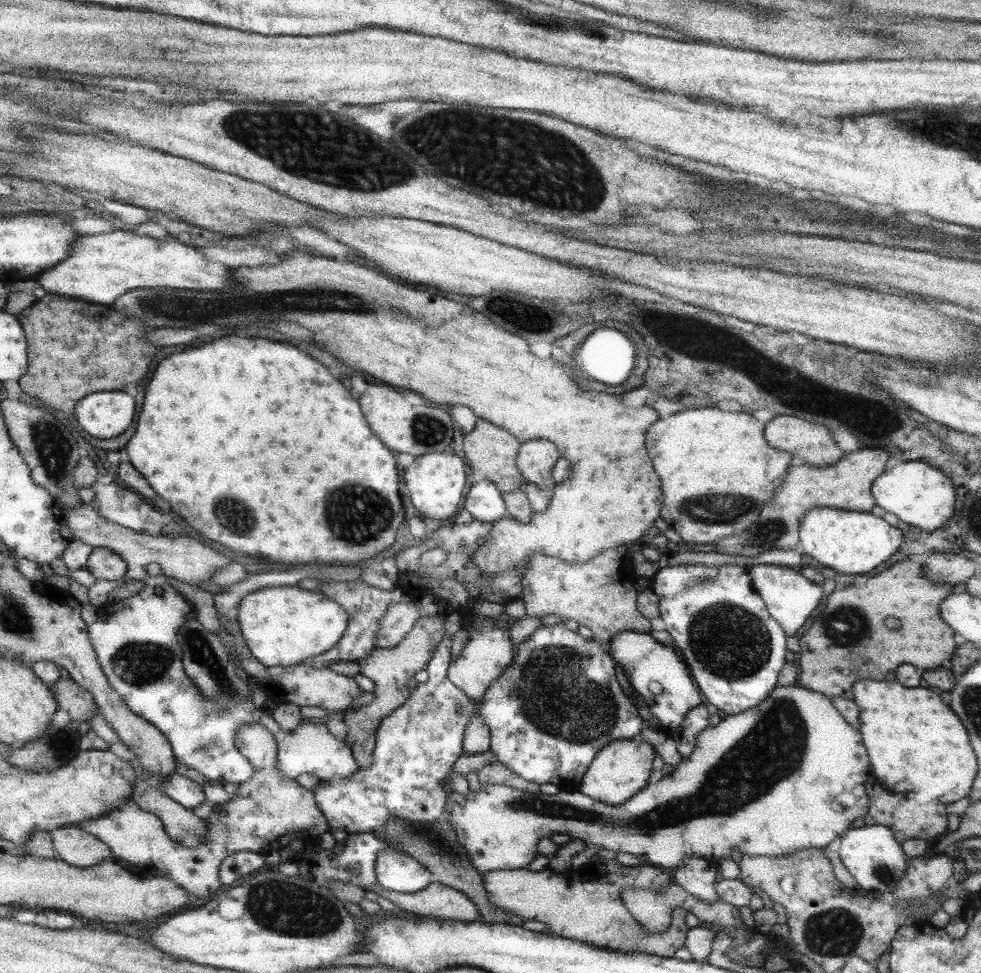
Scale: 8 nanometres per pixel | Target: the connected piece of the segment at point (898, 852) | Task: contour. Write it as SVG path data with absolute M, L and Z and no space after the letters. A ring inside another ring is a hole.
M865 825L848 829L840 838L839 856L856 879L859 890L894 893L907 870L903 845L895 839L892 829L884 825Z

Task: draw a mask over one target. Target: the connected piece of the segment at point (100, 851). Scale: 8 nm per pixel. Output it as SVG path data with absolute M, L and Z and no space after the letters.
M68 825L52 834L59 856L78 867L95 867L114 856L111 845L80 825Z

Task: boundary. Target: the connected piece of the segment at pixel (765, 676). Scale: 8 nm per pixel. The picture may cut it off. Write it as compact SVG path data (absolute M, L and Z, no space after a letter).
M700 563L666 566L652 576L650 588L659 598L665 631L672 635L674 645L688 660L696 684L707 696L706 703L714 704L727 715L736 715L758 707L775 691L780 671L786 666L786 634L779 621L766 612L767 603L755 591L746 566L710 567Z

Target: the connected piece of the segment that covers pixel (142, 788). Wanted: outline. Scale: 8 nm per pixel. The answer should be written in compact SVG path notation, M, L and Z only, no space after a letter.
M152 780L136 782L136 804L158 816L172 840L186 847L198 847L208 838L208 821L198 818L193 809L164 794Z

